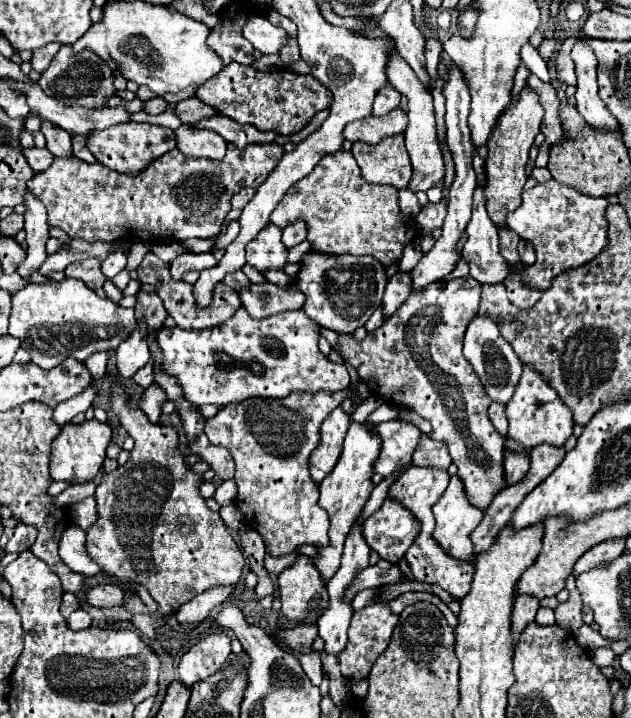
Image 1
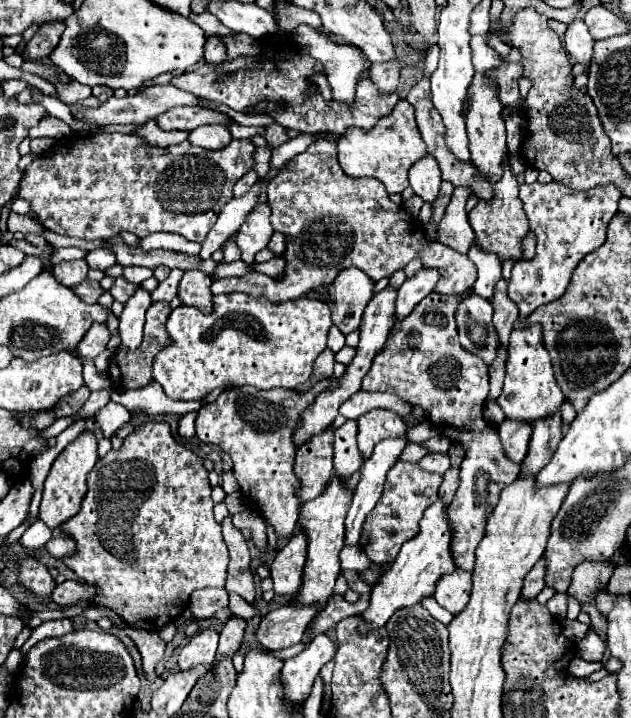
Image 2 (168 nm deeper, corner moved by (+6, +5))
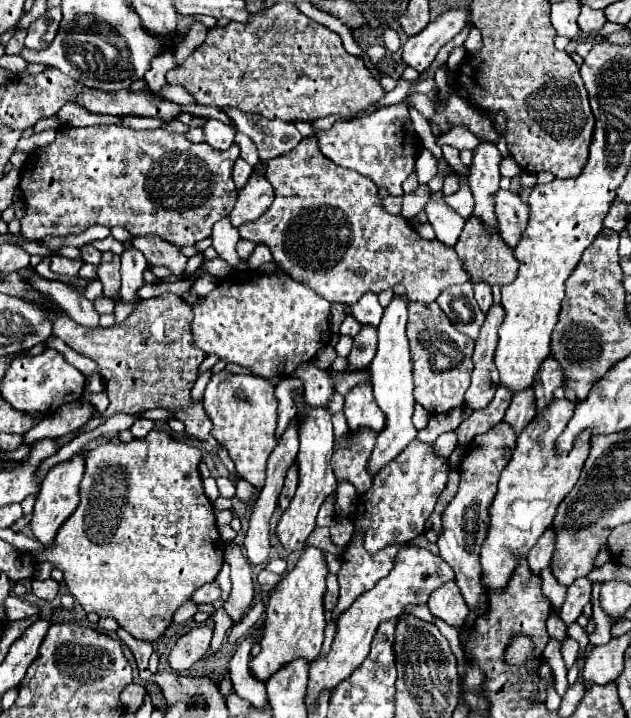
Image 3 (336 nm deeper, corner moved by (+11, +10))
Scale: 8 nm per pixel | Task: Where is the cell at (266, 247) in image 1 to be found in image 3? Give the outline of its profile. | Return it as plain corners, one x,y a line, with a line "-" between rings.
258,164
254,166
254,174
248,178
246,186
238,190
238,200
234,204
234,210
230,212
230,222
234,226
240,226
244,222
260,218
268,210
268,204
272,204
272,200
274,190
266,180
262,164

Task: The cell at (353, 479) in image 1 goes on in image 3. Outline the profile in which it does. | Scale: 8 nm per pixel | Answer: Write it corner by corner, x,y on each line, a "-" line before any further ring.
308,546
296,568
288,572
286,578
282,578
282,582
270,594
264,620
264,638
260,640
262,650
250,660
250,674
256,680
266,682
268,676
276,674
282,668
282,664
290,664
298,658
312,662
320,654
326,628
322,606
322,598
326,592
326,574
328,568
324,552
320,548

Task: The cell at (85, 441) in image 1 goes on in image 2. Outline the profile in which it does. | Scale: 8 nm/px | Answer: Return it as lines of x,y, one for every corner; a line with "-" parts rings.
83,431
73,443
69,443
59,457
55,459
47,479
45,479
45,487
43,487
43,499
41,499
41,507
39,507
39,519
45,521
49,525
49,529
55,529
57,525
65,523
69,517
73,517
79,507
81,507
81,499
87,493
87,473
93,469
93,465
97,463
97,439
91,431

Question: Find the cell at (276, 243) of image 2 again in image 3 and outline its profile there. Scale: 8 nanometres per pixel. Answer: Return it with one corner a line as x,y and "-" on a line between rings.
258,244
252,252
252,256
248,258
248,270
260,270
260,266
264,262
272,262
272,252
266,244

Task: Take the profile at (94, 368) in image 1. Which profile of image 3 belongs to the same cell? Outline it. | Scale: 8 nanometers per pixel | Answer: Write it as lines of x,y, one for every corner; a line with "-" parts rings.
36,272
28,276
28,282
36,290
48,294
80,326
90,326
90,328
98,326
98,312
94,310
94,304
86,300
82,294
78,294
70,284
58,280
46,280

